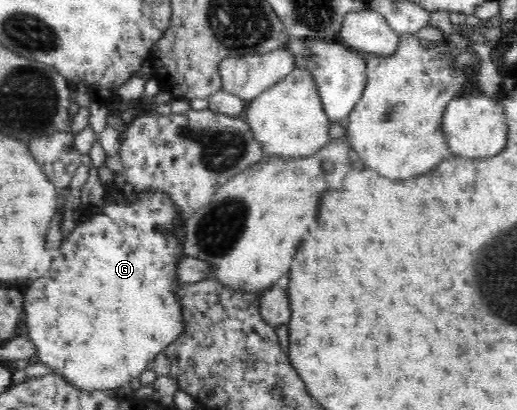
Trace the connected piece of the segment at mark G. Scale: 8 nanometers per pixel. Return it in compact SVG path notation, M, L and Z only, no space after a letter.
M117 179L101 184L101 201L89 201L89 205L83 207L80 205L75 210L77 211L77 221L73 221L73 229L69 229L69 233L65 233L65 237L61 237L59 255L63 255L63 259L57 259L53 263L53 267L45 273L45 277L37 277L37 281L29 280L29 283L25 283L25 287L17 287L17 289L21 289L26 317L24 323L28 329L28 338L35 346L39 362L53 369L55 374L67 378L69 382L81 389L116 390L130 383L132 379L139 378L145 370L150 369L155 357L182 334L184 316L182 314L183 305L180 304L179 297L176 297L179 287L176 267L180 257L189 257L189 254L184 252L183 243L185 221L190 215L181 212L176 202L172 201L172 198L168 197L168 193L163 190L157 190L149 186L136 189L134 185L126 184L124 180L119 182Z

